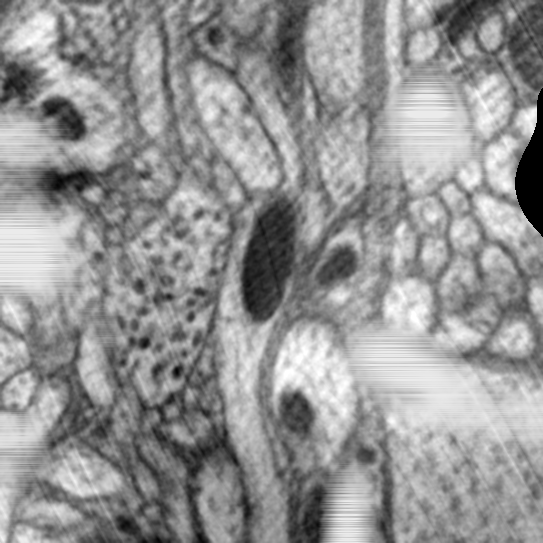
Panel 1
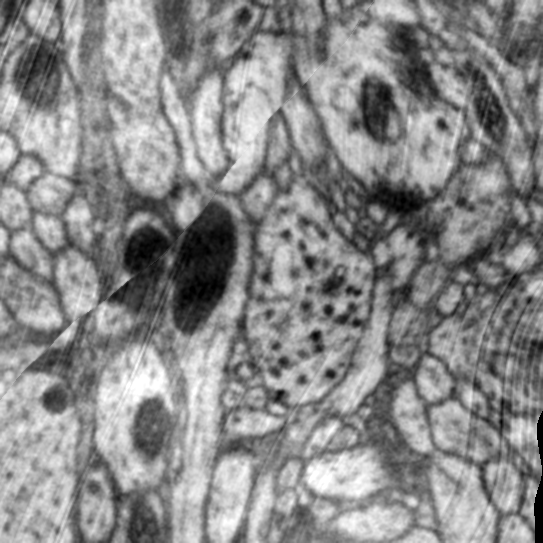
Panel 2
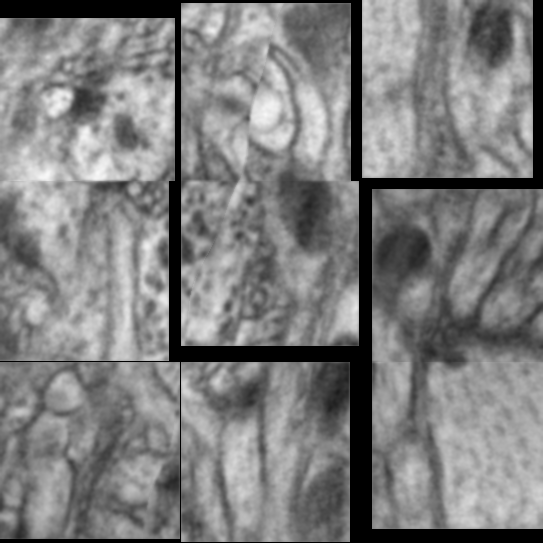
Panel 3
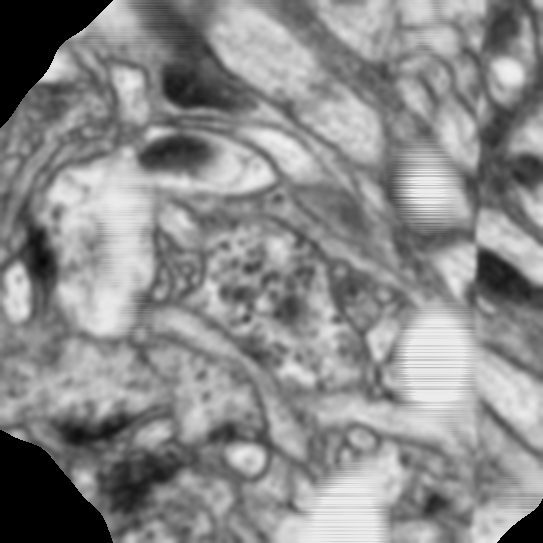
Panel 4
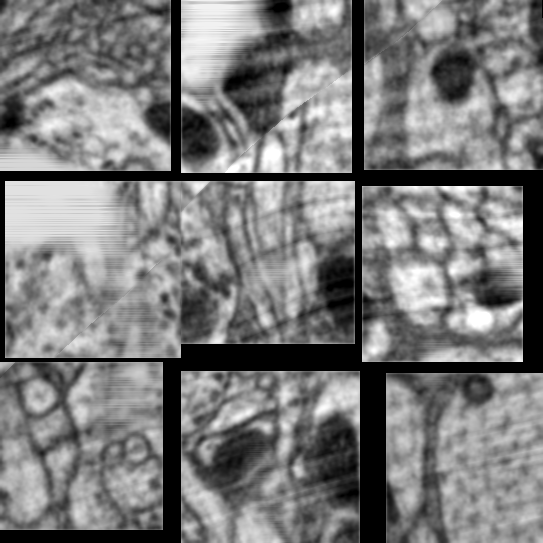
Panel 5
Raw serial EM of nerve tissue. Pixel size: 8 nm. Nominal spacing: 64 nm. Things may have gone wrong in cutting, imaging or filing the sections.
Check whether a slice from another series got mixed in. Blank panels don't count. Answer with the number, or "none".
none

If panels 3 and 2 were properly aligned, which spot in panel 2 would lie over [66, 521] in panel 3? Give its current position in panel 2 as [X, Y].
[437, 519]

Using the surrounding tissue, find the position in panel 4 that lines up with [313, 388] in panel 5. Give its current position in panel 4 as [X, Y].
[434, 277]

